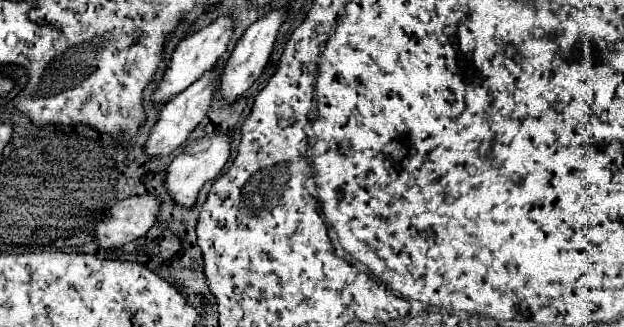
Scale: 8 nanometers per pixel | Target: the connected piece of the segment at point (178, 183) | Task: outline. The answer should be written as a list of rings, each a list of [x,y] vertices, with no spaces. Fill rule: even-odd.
[[[215,133],[215,135],[207,135],[205,139],[189,145],[189,155],[177,155],[167,167],[167,175],[163,181],[173,203],[179,207],[193,207],[201,187],[221,173],[223,165],[229,159],[229,149],[231,149],[231,137]]]

